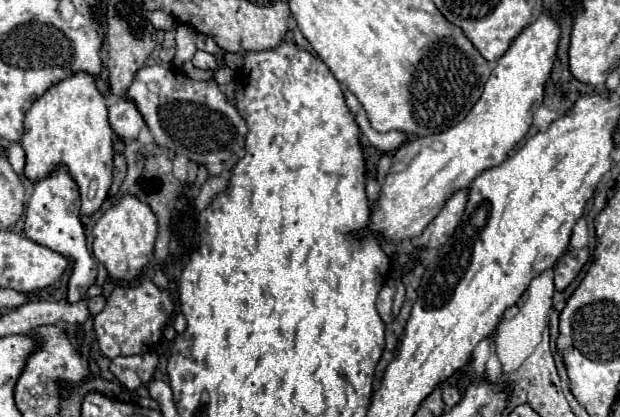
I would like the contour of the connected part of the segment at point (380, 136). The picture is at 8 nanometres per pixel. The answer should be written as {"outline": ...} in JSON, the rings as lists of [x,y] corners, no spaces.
{"outline":[[[344,91],[344,93],[346,93],[346,103],[348,103],[348,107],[350,107],[350,111],[354,113],[354,117],[356,117],[356,121],[358,121],[358,125],[360,125],[360,129],[362,129],[362,135],[364,135],[376,149],[380,149],[380,151],[396,151],[400,145],[404,145],[404,141],[408,141],[406,133],[402,133],[402,131],[376,133],[376,131],[370,127],[370,123],[368,123],[368,119],[366,119],[366,113],[364,113],[364,109],[360,107],[358,99],[356,99],[350,91]]]}

